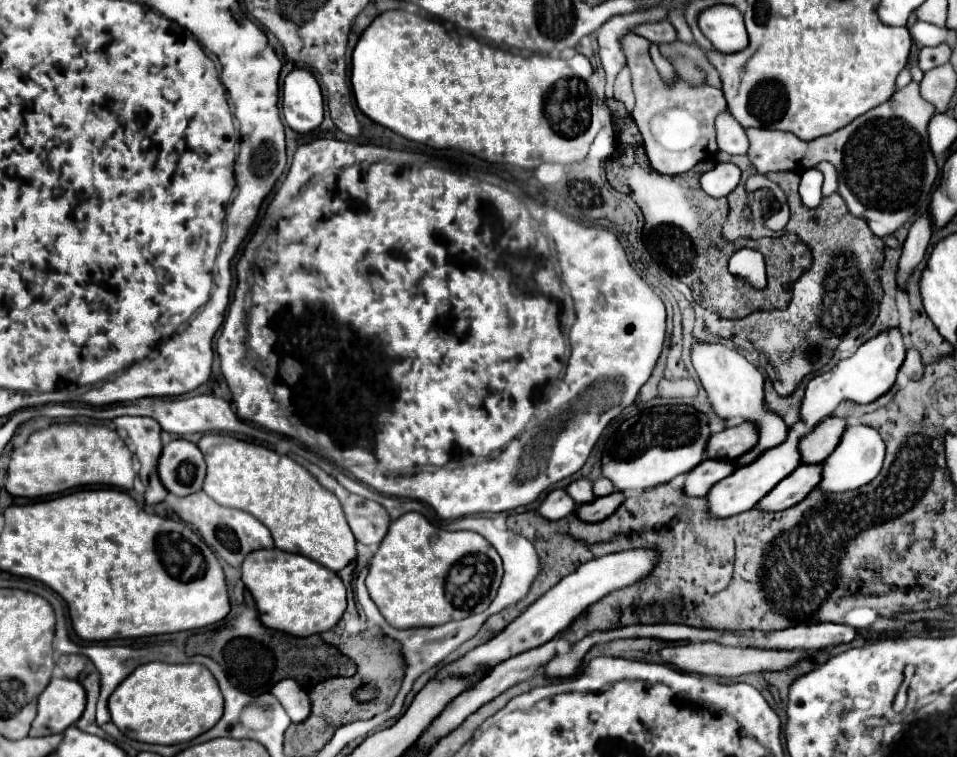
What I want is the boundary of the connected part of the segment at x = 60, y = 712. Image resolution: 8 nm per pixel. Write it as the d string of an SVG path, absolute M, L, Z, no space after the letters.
M53 678L43 690L37 702L37 716L31 730L39 736L63 732L83 714L85 708L85 690L77 680Z

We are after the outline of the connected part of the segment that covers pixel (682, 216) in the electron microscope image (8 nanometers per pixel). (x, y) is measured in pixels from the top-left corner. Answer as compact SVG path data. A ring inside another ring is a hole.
M615 120L615 132L617 132L617 144L615 144L615 152L607 158L605 162L605 170L607 170L607 180L613 188L617 190L625 190L641 208L643 216L645 216L645 226L643 226L643 244L649 250L649 254L653 256L653 260L673 278L681 280L683 284L687 284L693 292L693 298L699 306L703 306L705 310L711 310L723 318L745 318L747 314L751 314L753 310L783 310L789 306L791 302L791 288L795 284L795 280L807 272L813 264L813 256L811 250L799 240L799 236L795 234L785 234L779 238L771 238L771 240L737 240L735 244L727 244L721 238L721 226L727 218L727 200L725 198L711 198L705 192L701 192L699 188L699 176L707 170L711 170L715 166L713 160L707 162L699 162L695 168L691 168L685 174L659 174L651 168L645 150L643 150L643 142L639 136L639 130L635 126L633 120ZM739 248L755 248L759 250L765 258L767 258L767 288L763 290L755 290L753 286L749 286L745 280L739 280L739 276L733 276L727 268L729 256L735 254Z

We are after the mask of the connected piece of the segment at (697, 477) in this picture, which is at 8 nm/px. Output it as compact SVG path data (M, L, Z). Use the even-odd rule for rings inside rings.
M705 460L687 474L685 484L683 484L683 494L691 496L691 498L705 496L707 488L711 488L711 484L729 476L733 470L735 470L735 466L729 460Z

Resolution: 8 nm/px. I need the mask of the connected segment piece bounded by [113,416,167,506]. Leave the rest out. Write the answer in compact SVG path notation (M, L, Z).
M119 416L113 420L116 431L129 447L133 455L139 458L141 470L139 478L145 484L145 502L149 506L165 500L167 490L163 488L157 474L157 460L161 456L161 428L151 418L143 416Z

